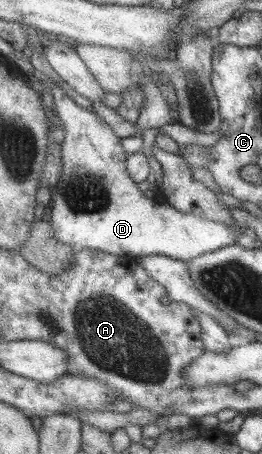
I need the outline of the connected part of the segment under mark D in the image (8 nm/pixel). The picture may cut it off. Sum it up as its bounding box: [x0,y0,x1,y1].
[46,79,242,263]

